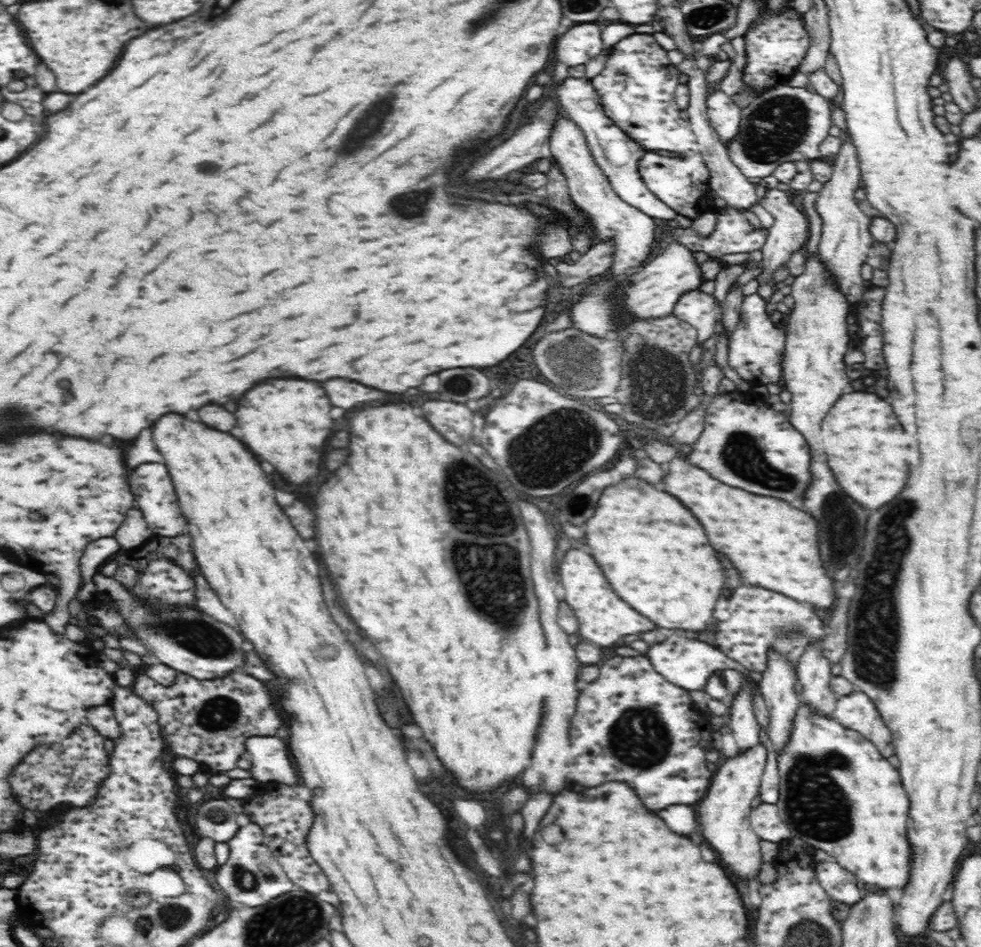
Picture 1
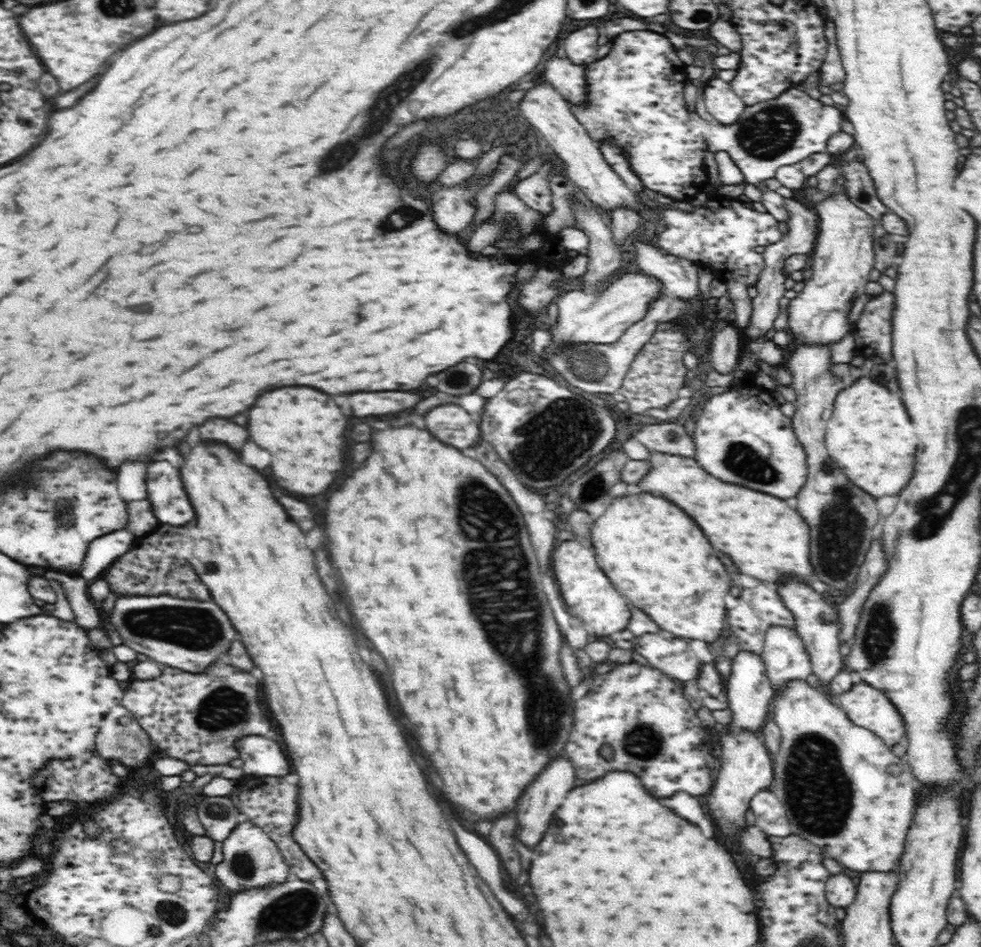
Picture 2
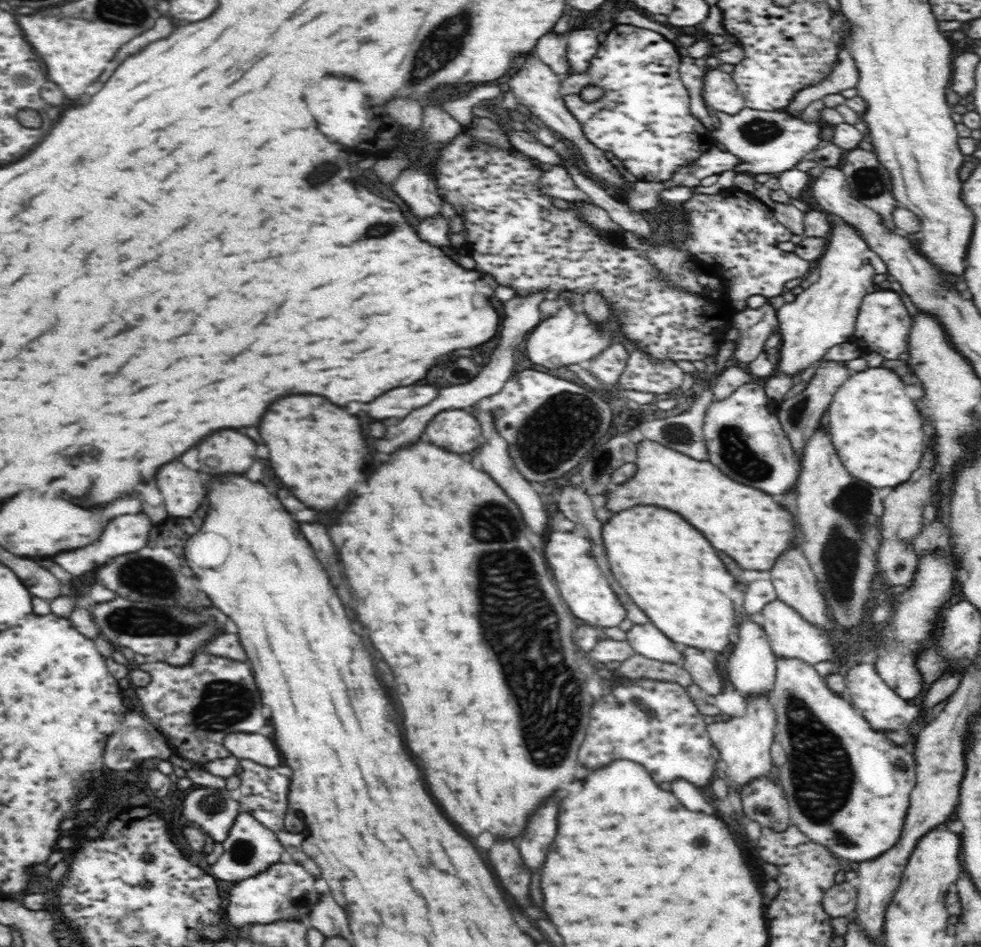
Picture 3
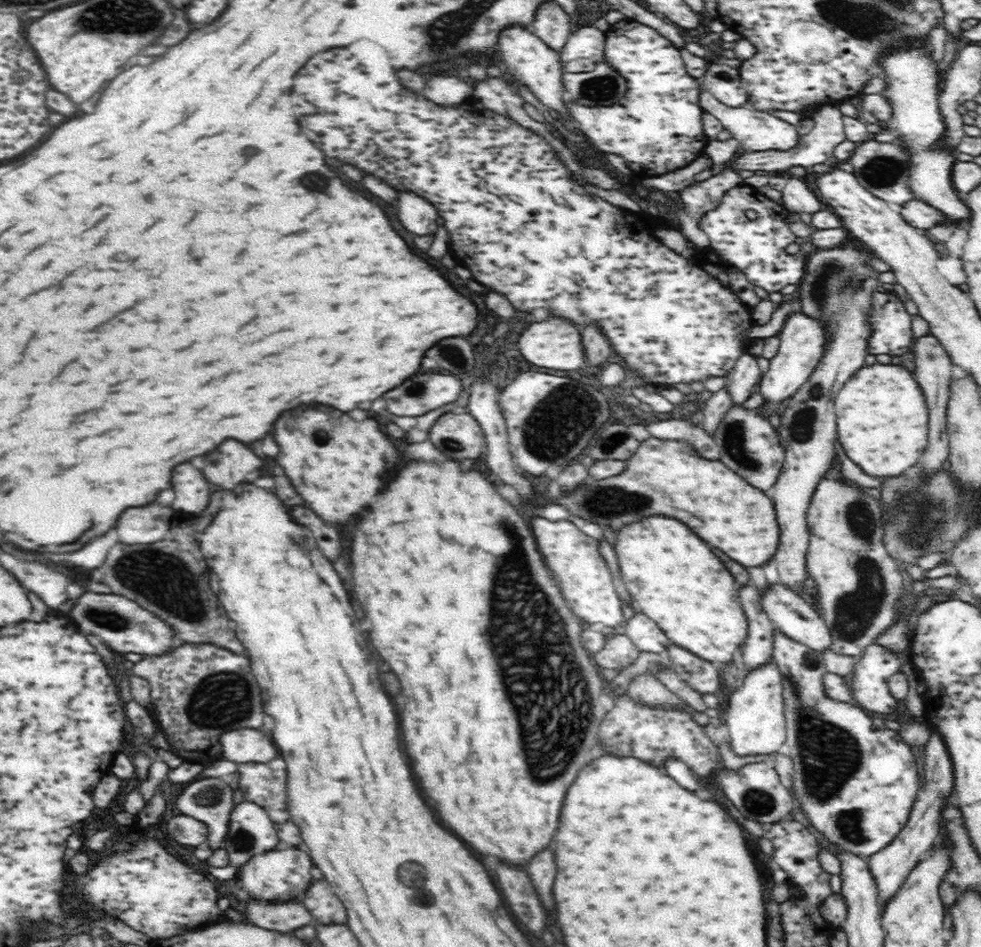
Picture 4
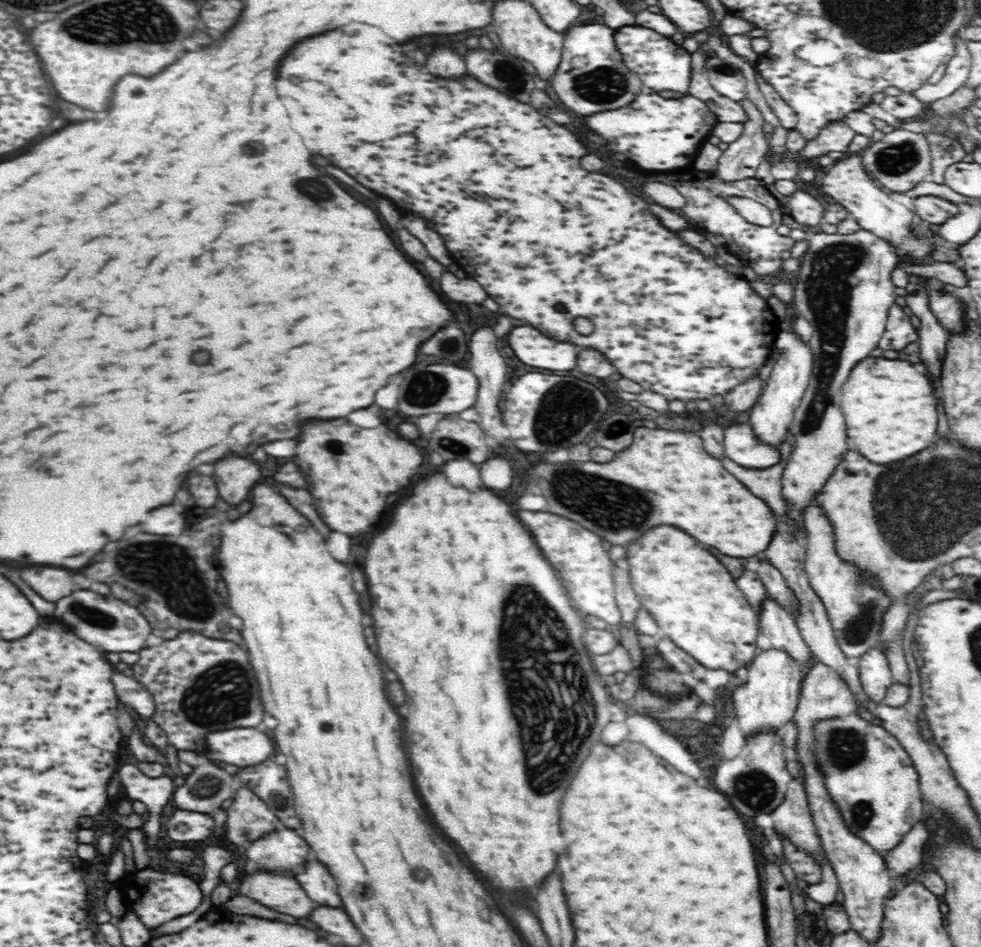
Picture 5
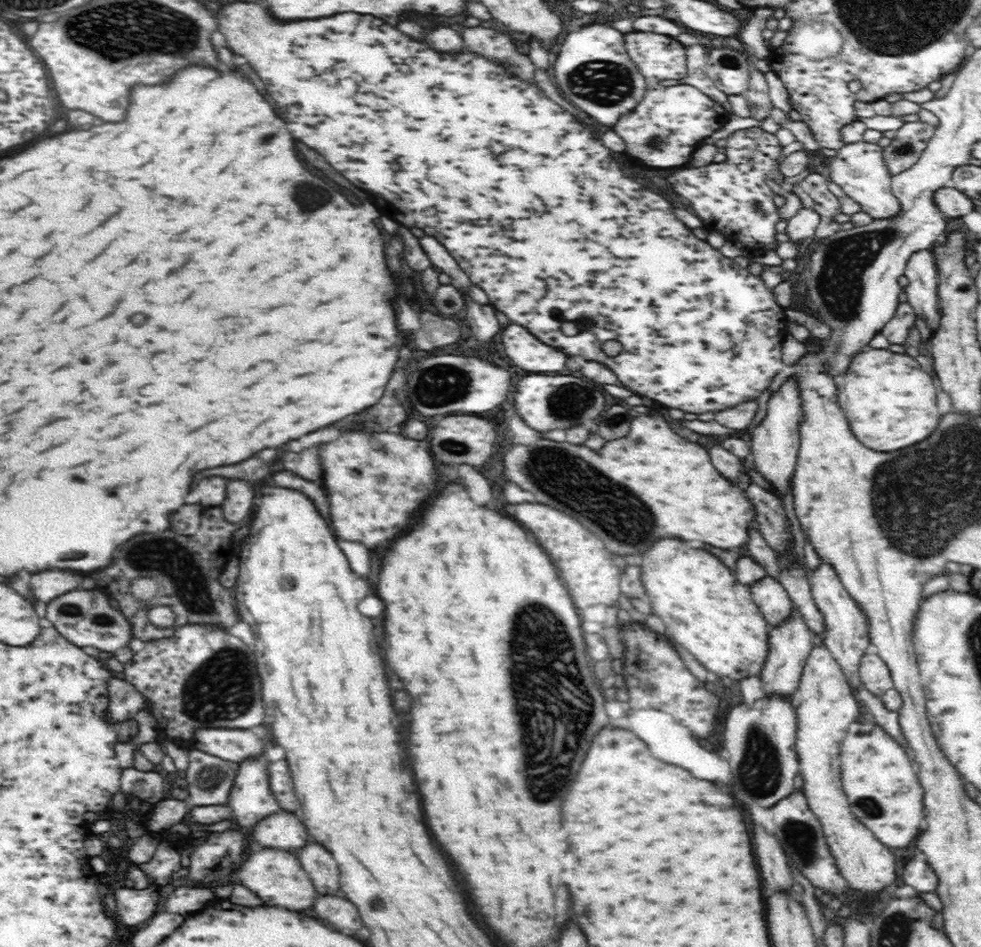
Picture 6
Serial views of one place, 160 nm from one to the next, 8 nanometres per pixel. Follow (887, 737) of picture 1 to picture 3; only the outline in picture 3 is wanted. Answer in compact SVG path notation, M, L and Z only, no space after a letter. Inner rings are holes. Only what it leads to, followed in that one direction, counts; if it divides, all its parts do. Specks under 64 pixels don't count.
M864 662L856 664L848 670L846 681L847 691L845 696L861 712L861 716L872 725L873 729L882 730L902 730L907 734L914 732L913 721L922 712L918 706L910 705L906 700L900 698L894 690L892 690L883 678L876 674L872 663Z

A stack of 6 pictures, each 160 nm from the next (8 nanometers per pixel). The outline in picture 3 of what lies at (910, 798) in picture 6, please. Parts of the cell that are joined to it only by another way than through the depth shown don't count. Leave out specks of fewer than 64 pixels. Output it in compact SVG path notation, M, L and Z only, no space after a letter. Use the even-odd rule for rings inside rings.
M778 656L777 673L769 692L776 709L776 740L786 753L786 761L775 772L784 789L794 824L818 845L822 844L837 858L862 862L874 860L896 844L903 832L910 794L916 784L916 759L912 746L894 743L861 716L848 698L828 688L814 664L795 656Z

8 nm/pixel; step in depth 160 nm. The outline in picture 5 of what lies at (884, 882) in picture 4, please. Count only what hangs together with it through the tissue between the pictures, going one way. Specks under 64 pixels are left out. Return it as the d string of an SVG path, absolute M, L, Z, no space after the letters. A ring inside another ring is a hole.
M915 824L912 830L909 830L904 838L901 838L900 844L890 851L890 856L886 856L887 865L894 874L904 874L918 866L922 862L924 848L928 846L928 828L926 824Z

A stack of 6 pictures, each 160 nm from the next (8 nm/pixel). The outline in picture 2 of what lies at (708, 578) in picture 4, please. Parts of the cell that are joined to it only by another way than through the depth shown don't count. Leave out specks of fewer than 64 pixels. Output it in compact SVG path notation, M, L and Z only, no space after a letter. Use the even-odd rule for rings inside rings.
M648 491L624 495L610 504L606 514L595 519L591 528L591 544L599 567L608 575L615 589L636 608L646 612L662 632L688 642L703 640L713 643L722 636L727 616L724 596L730 590L730 576L716 558L714 548L702 530L678 506L670 504L664 497L652 496Z

